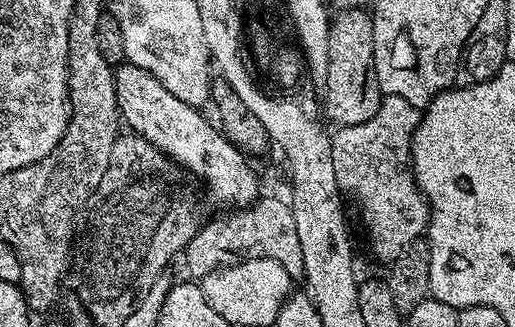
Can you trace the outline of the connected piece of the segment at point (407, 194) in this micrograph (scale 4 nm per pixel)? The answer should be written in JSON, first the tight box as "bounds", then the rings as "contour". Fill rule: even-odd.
{"bounds":[331,96,430,261],"contour":[[[383,96],[380,107],[376,111],[376,115],[372,115],[372,119],[368,119],[366,123],[356,123],[355,125],[343,125],[331,136],[332,143],[332,171],[336,171],[336,183],[339,190],[343,194],[346,193],[350,197],[354,197],[356,204],[362,208],[362,221],[366,224],[366,233],[370,236],[370,241],[374,244],[374,253],[382,261],[394,261],[417,237],[421,238],[426,232],[427,225],[430,224],[430,204],[426,202],[426,196],[418,189],[418,184],[414,178],[414,167],[410,164],[410,139],[414,136],[416,127],[420,120],[419,106],[410,105],[408,99],[400,99],[399,97]]]}

